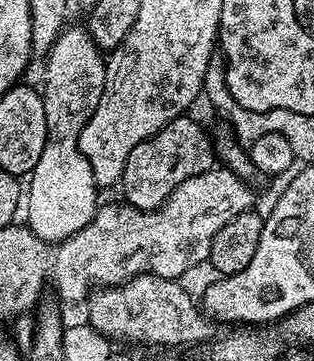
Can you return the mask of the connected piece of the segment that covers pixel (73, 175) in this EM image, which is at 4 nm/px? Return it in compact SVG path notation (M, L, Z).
M64 28L51 48L57 49L59 45L59 121L45 121L45 151L41 151L41 159L37 159L37 167L33 167L25 185L25 224L41 240L52 243L69 239L81 231L81 227L95 218L101 201L93 167L89 167L89 159L79 150L79 136L97 103L101 103L107 62L86 28L71 28Z

